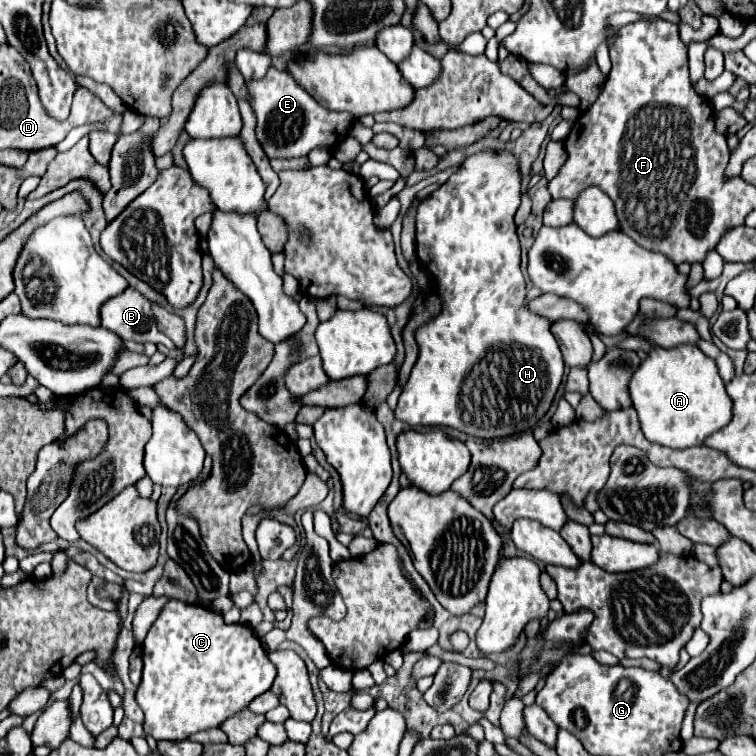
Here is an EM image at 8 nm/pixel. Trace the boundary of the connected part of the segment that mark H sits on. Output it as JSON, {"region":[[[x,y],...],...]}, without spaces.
{"region":[[[480,150],[478,154],[468,156],[462,166],[448,178],[446,184],[442,184],[438,190],[434,190],[428,198],[424,198],[416,210],[416,256],[420,266],[432,274],[436,286],[438,286],[438,296],[442,300],[442,310],[438,316],[430,318],[426,324],[422,324],[416,330],[416,342],[420,346],[418,360],[410,372],[408,382],[404,384],[404,390],[400,394],[398,406],[396,406],[396,418],[412,424],[412,426],[450,426],[460,432],[466,432],[468,436],[476,438],[508,438],[522,434],[526,428],[534,428],[536,422],[548,412],[554,394],[562,382],[564,376],[564,362],[562,362],[562,352],[558,348],[556,338],[550,332],[550,320],[536,316],[536,312],[528,312],[526,308],[526,284],[524,276],[520,272],[520,244],[516,236],[516,226],[514,226],[514,214],[520,206],[520,162],[518,158],[508,152],[508,150]]]}

